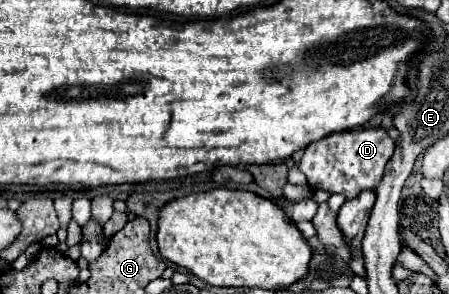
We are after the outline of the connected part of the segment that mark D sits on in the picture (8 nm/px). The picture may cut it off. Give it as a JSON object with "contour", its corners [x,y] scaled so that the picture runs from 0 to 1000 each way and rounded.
{"contour":[[[804,435],[746,449],[679,503],[666,578],[684,599],[688,639],[764,660],[773,680],[795,673],[808,646],[835,646],[853,612],[857,558],[880,510],[880,483],[853,435]]]}

